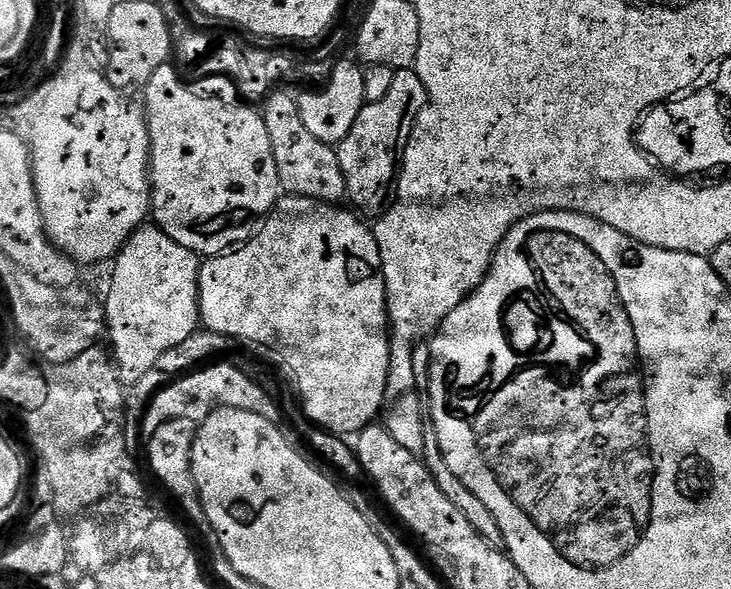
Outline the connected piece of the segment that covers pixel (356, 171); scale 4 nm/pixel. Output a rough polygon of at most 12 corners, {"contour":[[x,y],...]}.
{"contour":[[415,67],[365,104],[336,148],[365,217],[394,206],[426,86]]}

